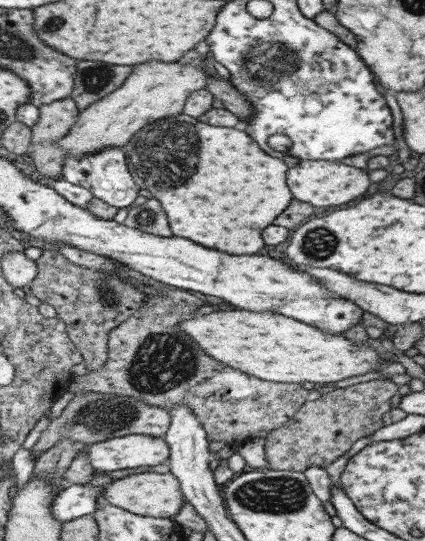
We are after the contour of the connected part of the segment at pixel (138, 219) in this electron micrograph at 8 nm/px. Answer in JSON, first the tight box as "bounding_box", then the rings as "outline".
{"bounding_box":[122,199,172,237],"outline":[[[148,199],[142,205],[129,209],[122,223],[126,227],[158,237],[172,236],[169,225],[166,223],[166,215],[162,213],[160,203],[154,199]]]}

